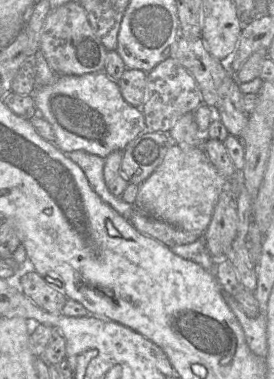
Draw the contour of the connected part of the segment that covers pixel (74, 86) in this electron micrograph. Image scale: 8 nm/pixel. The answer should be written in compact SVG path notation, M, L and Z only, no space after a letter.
M105 71L80 76L57 76L52 84L37 87L33 98L38 115L47 120L53 128L54 144L64 153L85 151L105 159L114 151L123 151L131 141L146 130L141 108L134 107L123 99L117 82Z

